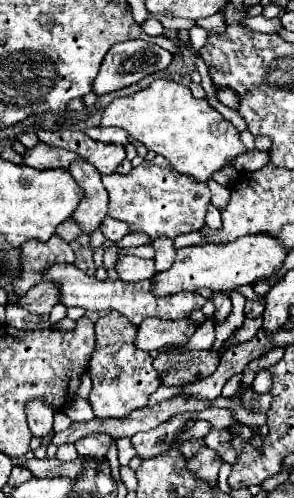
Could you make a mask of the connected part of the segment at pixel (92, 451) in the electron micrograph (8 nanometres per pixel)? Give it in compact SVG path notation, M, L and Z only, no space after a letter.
M92 433L92 435L86 435L86 437L78 439L74 445L76 445L76 451L78 451L80 457L98 457L98 459L104 459L106 453L108 453L110 441L112 441L112 437L108 437L108 435Z

